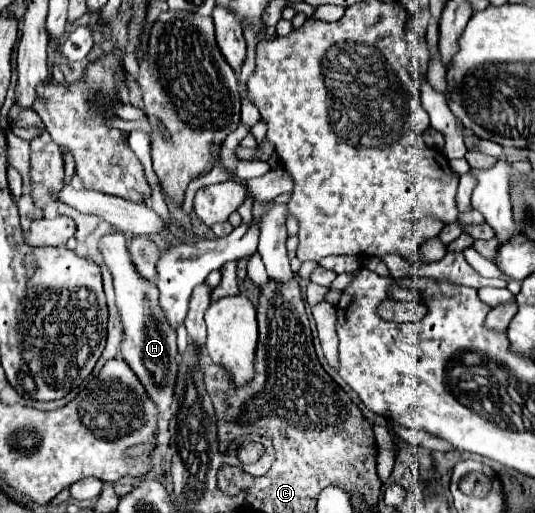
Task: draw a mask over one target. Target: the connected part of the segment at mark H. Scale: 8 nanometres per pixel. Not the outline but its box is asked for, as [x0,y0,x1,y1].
[100,232,178,434]

